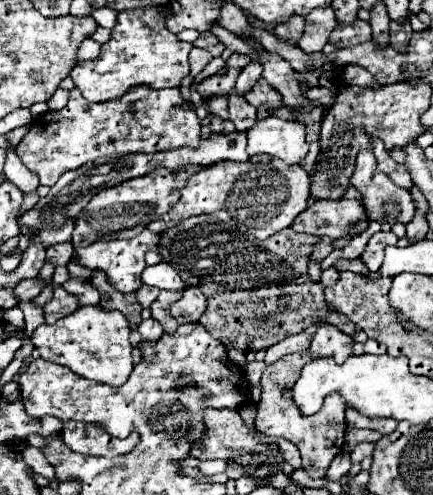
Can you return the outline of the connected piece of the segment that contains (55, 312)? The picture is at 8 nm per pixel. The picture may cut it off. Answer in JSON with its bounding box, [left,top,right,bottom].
[45,285,77,323]

